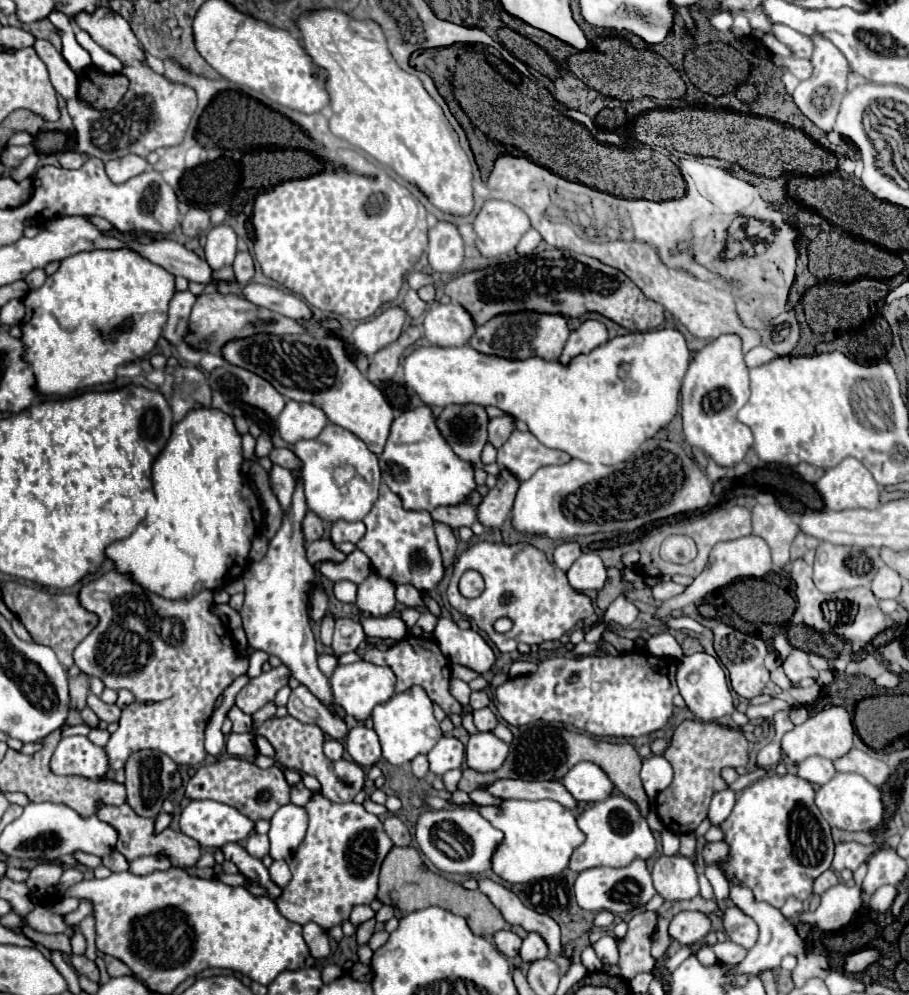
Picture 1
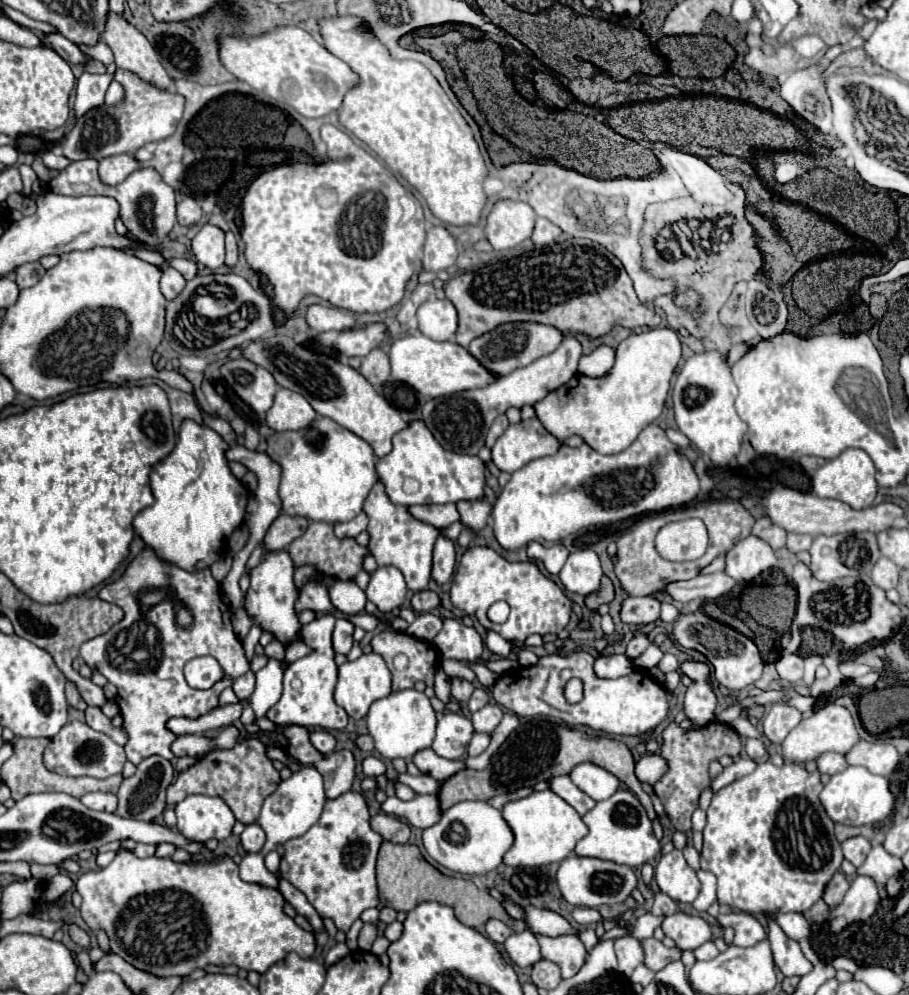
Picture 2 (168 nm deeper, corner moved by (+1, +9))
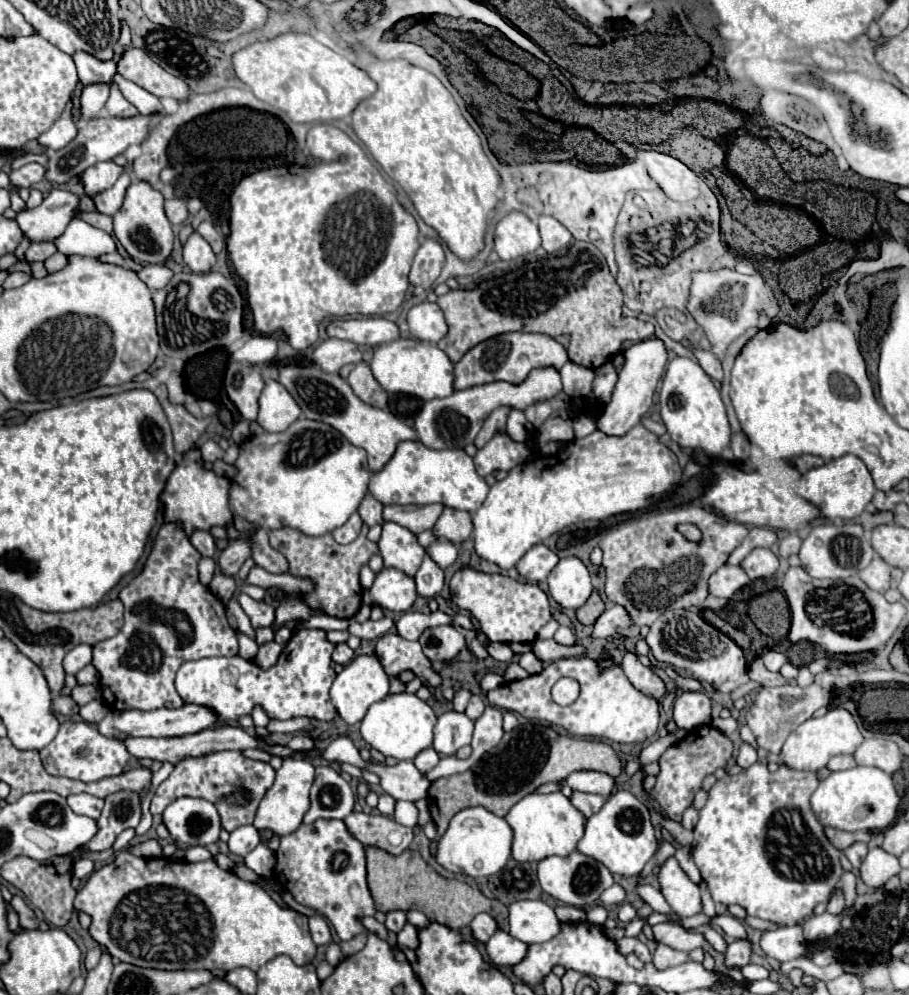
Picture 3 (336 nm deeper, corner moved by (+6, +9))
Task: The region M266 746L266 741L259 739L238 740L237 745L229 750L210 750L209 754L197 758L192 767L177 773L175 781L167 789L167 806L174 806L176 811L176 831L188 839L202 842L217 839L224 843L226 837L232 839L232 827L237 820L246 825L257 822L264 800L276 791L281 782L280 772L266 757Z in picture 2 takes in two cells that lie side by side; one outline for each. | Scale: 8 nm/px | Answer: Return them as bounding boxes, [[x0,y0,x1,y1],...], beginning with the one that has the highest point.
[[167,739,281,825],[175,795,236,842]]

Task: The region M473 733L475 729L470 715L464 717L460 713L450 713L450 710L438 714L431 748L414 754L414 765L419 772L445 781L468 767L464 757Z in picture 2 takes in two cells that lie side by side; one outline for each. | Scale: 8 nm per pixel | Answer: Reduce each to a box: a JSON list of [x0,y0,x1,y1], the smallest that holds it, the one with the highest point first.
[[431,710,475,760],[412,748,468,781]]

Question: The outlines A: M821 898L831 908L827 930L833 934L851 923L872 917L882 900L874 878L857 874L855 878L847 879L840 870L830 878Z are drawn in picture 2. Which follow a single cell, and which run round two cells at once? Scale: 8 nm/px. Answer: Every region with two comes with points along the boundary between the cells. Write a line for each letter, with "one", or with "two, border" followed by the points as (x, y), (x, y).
A: two, border (850, 879), (843, 899), (831, 908)

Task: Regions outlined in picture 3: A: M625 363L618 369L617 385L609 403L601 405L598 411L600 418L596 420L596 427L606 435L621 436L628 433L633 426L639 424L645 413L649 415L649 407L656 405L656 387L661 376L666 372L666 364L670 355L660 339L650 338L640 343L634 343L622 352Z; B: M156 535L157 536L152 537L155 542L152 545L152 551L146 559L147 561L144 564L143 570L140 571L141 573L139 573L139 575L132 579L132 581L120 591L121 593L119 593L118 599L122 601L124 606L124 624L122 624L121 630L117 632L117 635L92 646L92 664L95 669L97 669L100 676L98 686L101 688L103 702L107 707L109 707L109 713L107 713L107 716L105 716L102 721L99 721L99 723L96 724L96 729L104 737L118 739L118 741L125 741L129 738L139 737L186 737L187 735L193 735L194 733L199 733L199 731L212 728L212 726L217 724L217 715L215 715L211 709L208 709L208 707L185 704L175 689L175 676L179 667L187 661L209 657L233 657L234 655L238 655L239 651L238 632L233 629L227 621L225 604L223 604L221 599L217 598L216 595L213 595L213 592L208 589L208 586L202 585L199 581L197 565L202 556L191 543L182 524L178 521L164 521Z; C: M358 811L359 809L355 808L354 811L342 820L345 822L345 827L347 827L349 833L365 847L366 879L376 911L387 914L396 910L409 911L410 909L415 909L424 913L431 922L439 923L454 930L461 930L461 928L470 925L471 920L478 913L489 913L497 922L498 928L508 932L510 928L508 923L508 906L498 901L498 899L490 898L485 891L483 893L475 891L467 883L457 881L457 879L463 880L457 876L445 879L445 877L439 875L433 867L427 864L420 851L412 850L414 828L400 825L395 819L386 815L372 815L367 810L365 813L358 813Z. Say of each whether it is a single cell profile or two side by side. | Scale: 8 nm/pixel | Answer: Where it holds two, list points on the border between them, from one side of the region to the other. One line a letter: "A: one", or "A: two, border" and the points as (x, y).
A: one
B: two, border (186, 704), (176, 708), (109, 710)
C: two, border (410, 847), (396, 855), (390, 854), (376, 846), (369, 845), (365, 848)

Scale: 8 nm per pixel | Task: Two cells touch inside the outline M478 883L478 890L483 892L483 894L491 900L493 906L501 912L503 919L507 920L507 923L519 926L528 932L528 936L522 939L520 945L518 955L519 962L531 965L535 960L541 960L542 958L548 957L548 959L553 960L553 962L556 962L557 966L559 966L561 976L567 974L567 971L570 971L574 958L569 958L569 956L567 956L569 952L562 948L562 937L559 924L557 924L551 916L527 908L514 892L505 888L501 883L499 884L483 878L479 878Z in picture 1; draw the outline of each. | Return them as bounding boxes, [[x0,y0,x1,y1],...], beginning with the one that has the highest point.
[[478,878,574,976],[519,932,548,965]]

